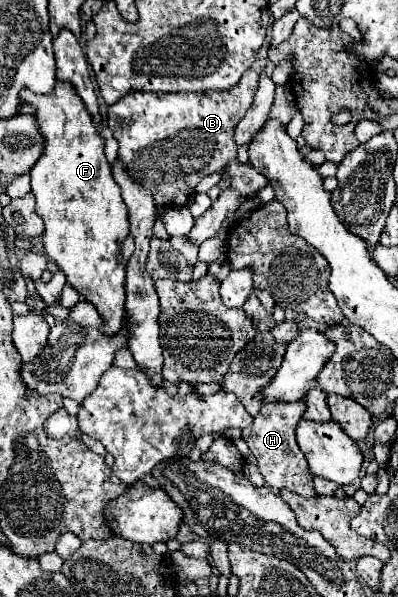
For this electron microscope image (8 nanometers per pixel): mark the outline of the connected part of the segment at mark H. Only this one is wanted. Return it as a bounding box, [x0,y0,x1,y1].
[243,399,315,497]

